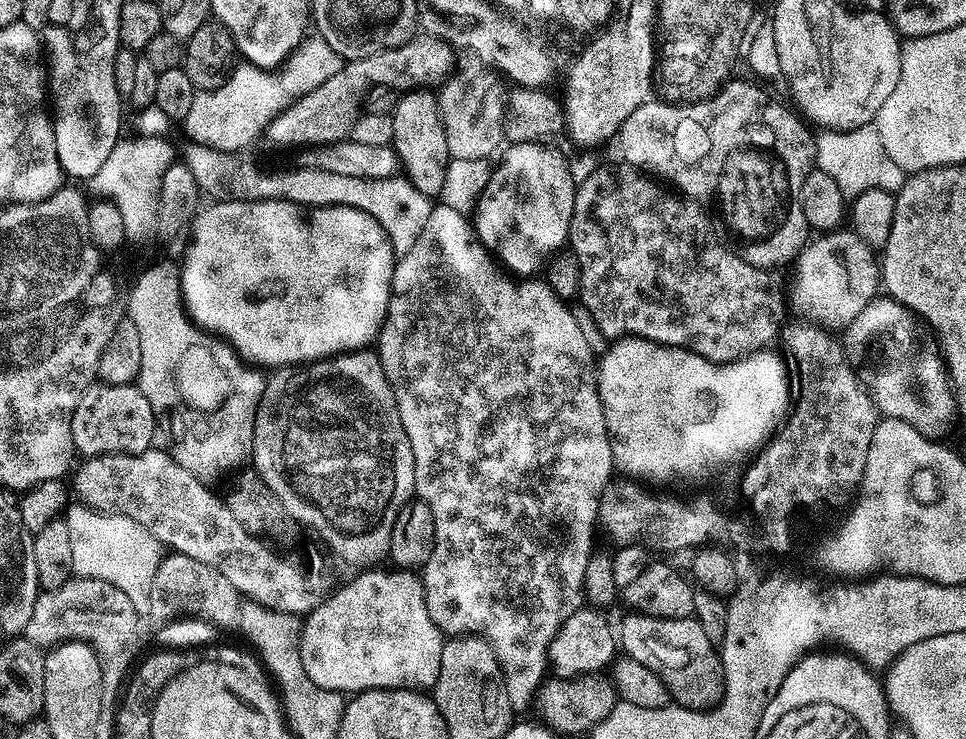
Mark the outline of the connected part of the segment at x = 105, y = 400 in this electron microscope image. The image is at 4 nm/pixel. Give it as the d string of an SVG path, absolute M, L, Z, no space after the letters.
M94 382L78 398L72 419L72 437L77 453L90 456L137 456L153 447L158 436L156 415L135 383L110 385Z

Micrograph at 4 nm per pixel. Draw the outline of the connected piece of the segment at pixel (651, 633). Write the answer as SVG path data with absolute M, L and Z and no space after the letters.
M641 612L627 615L621 618L620 628L618 624L618 644L627 659L640 662L646 670L654 670L654 674L662 678L669 697L679 707L707 710L719 705L720 698L724 694L724 669L720 666L717 645L710 638L706 638L706 630L702 630L702 626L695 618L667 620L643 616Z

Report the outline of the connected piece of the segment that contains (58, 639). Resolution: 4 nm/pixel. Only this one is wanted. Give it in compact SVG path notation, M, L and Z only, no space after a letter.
M76 576L62 586L37 595L30 622L26 622L22 636L45 650L65 644L67 640L81 640L101 657L107 658L118 655L131 642L136 632L136 615L138 609L118 587L92 577Z

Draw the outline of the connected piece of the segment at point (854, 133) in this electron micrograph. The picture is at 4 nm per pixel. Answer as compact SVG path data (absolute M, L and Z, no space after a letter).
M867 127L852 128L849 132L820 130L814 136L814 164L838 186L845 198L862 194L875 188L891 189L894 169L882 150L880 140Z

